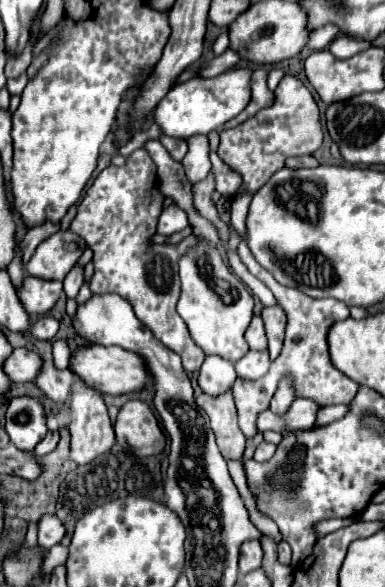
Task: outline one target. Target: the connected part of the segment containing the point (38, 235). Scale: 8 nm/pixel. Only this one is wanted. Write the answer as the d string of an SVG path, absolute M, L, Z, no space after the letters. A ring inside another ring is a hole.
M42 224L42 226L36 226L36 228L30 228L26 232L26 236L22 238L22 242L18 244L20 248L20 254L22 254L22 264L28 264L28 260L32 258L36 246L40 242L44 242L48 236L52 236L54 232L58 232L58 226L54 224Z

